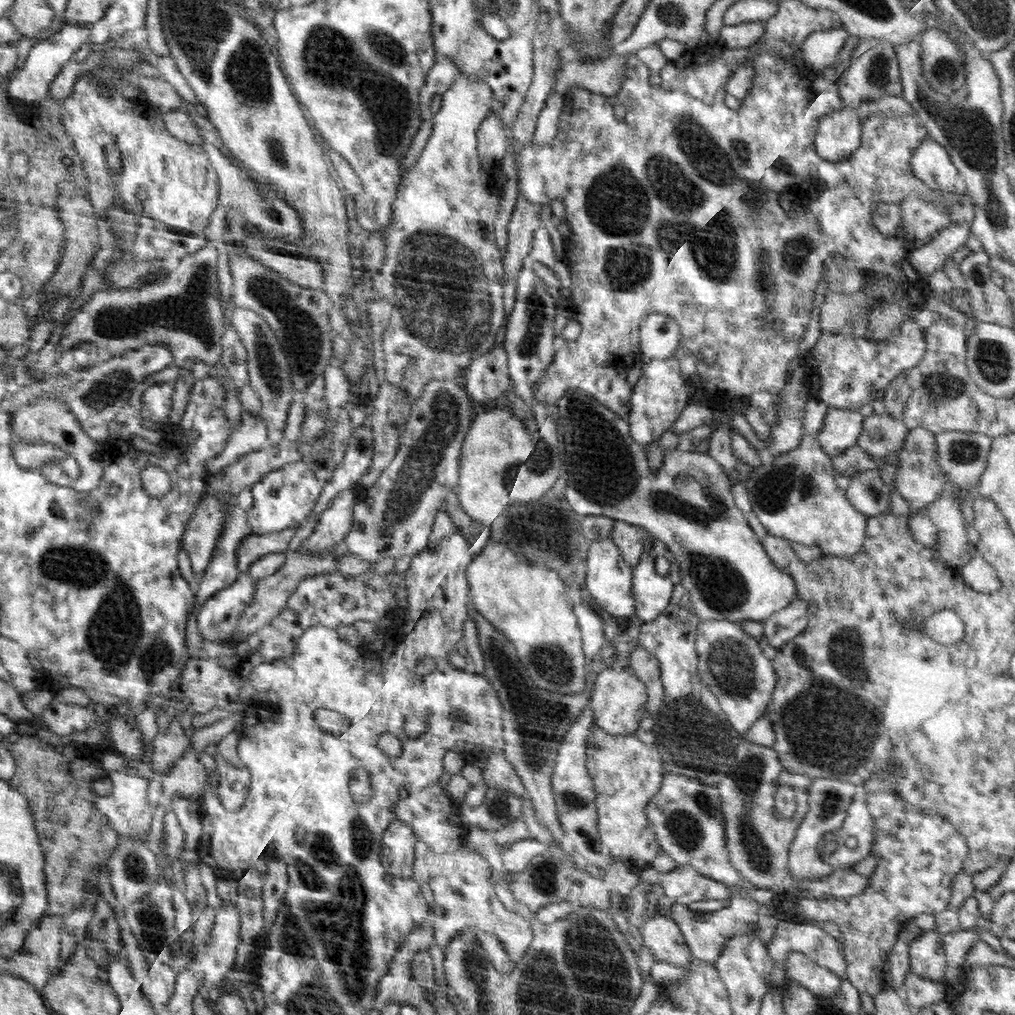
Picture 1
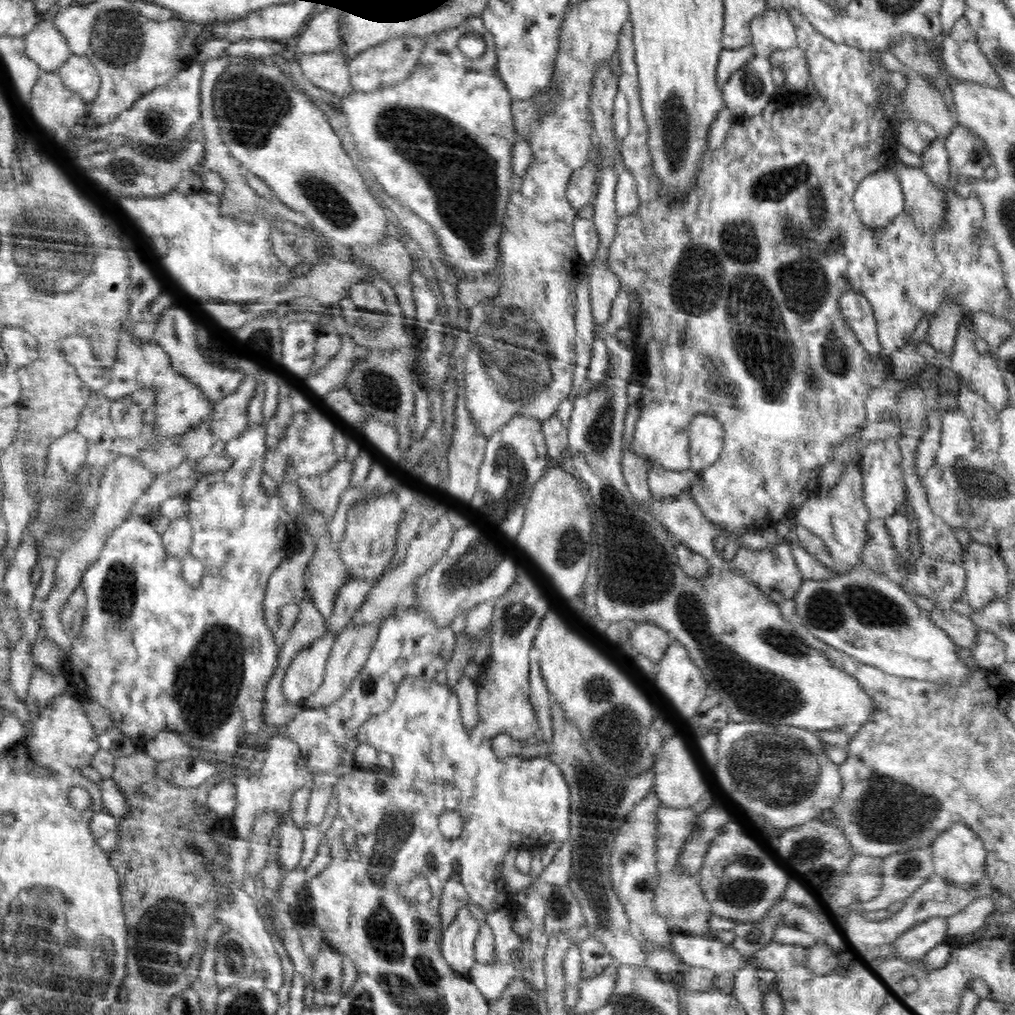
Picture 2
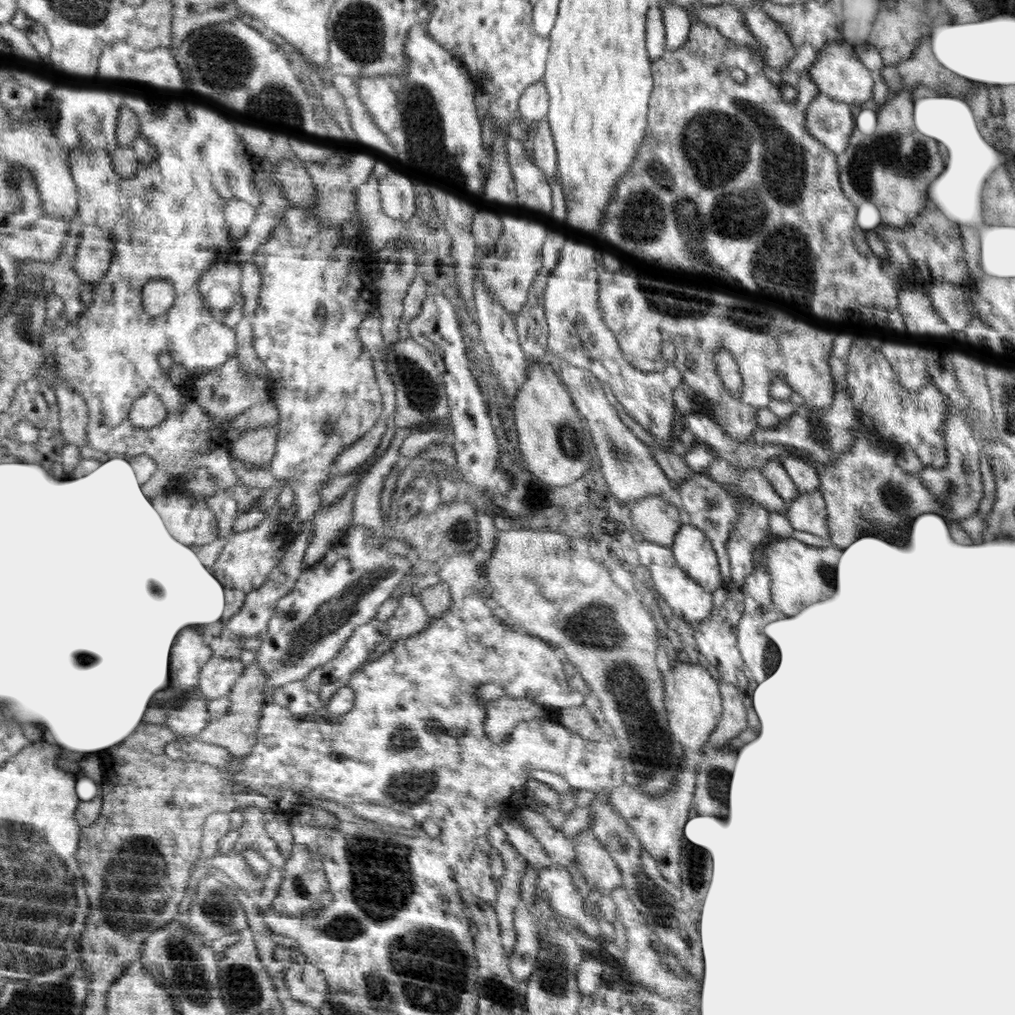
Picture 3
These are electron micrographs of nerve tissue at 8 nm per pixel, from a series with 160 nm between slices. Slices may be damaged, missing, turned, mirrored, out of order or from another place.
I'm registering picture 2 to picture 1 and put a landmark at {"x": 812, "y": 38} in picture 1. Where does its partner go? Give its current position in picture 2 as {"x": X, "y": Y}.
{"x": 874, "y": 92}

